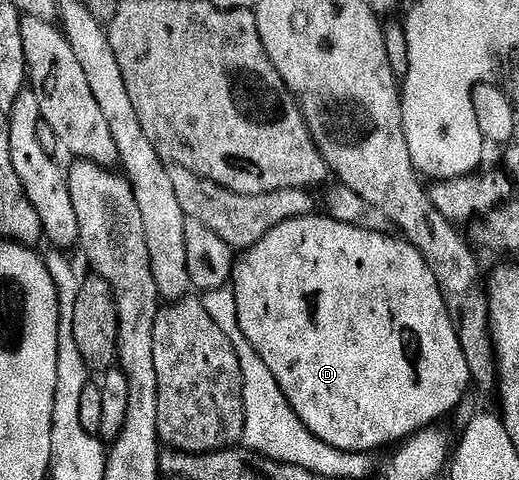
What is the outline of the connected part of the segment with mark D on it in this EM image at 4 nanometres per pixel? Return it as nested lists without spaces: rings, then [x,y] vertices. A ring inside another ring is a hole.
[[[310,213],[298,219],[283,221],[283,225],[275,225],[275,229],[271,229],[255,246],[242,254],[245,255],[242,259],[240,256],[234,262],[231,286],[235,293],[239,329],[243,329],[243,337],[251,341],[255,353],[263,357],[263,365],[267,365],[267,369],[271,369],[271,374],[275,376],[275,381],[279,381],[283,397],[287,397],[291,409],[295,409],[295,413],[312,435],[340,451],[377,453],[380,447],[392,448],[410,435],[440,424],[444,415],[449,417],[454,414],[462,400],[470,394],[468,391],[471,391],[467,357],[463,357],[459,337],[455,337],[455,325],[451,325],[451,319],[447,317],[447,307],[443,305],[435,275],[431,273],[419,249],[406,243],[404,238],[393,239],[392,234],[367,233],[367,229],[343,225],[329,218],[328,214],[317,214]]]

